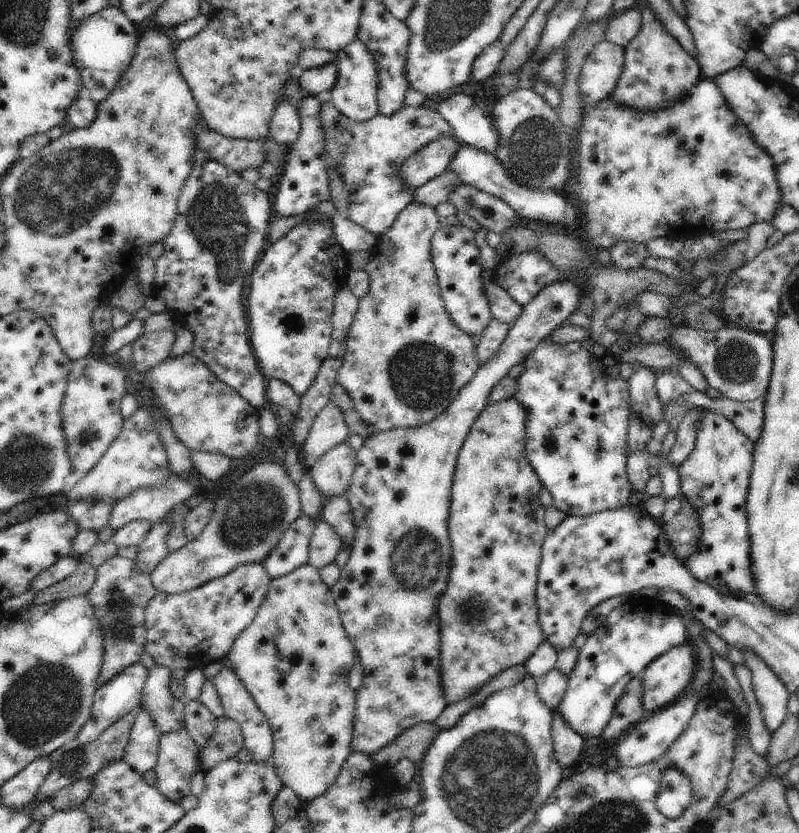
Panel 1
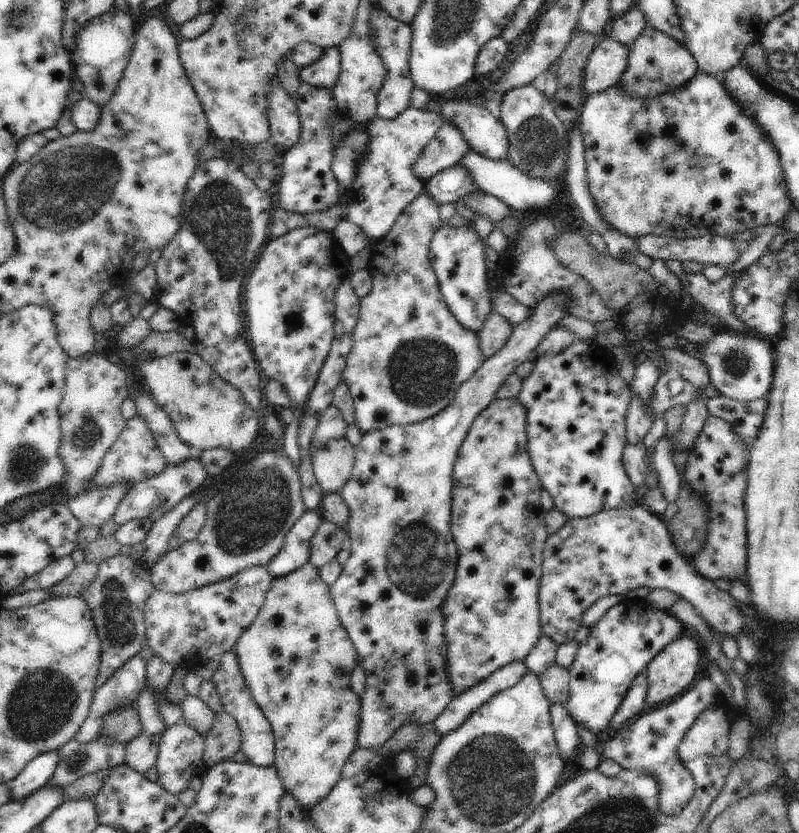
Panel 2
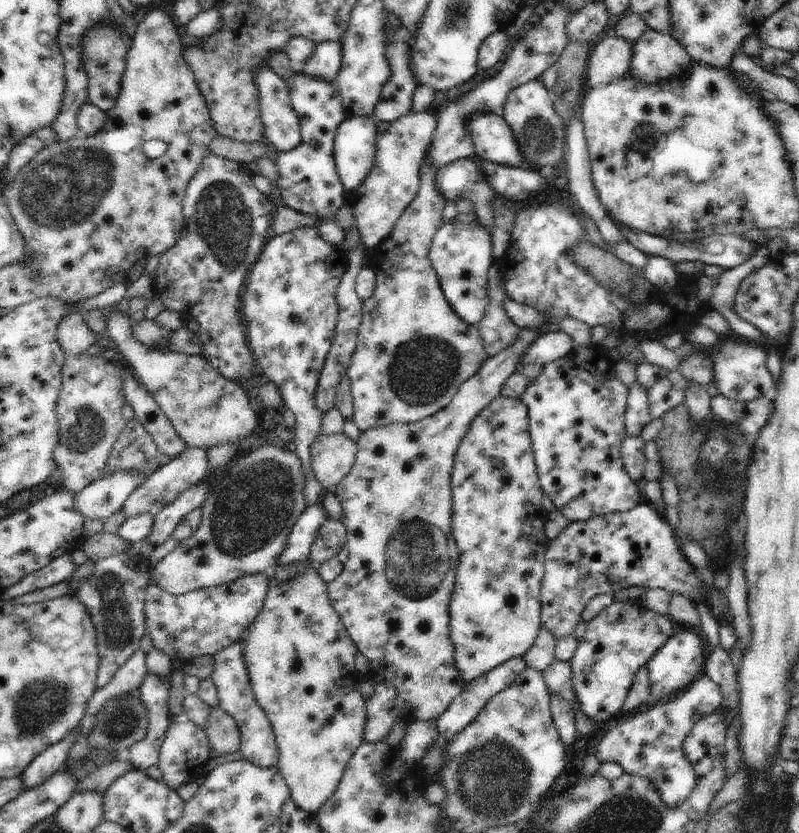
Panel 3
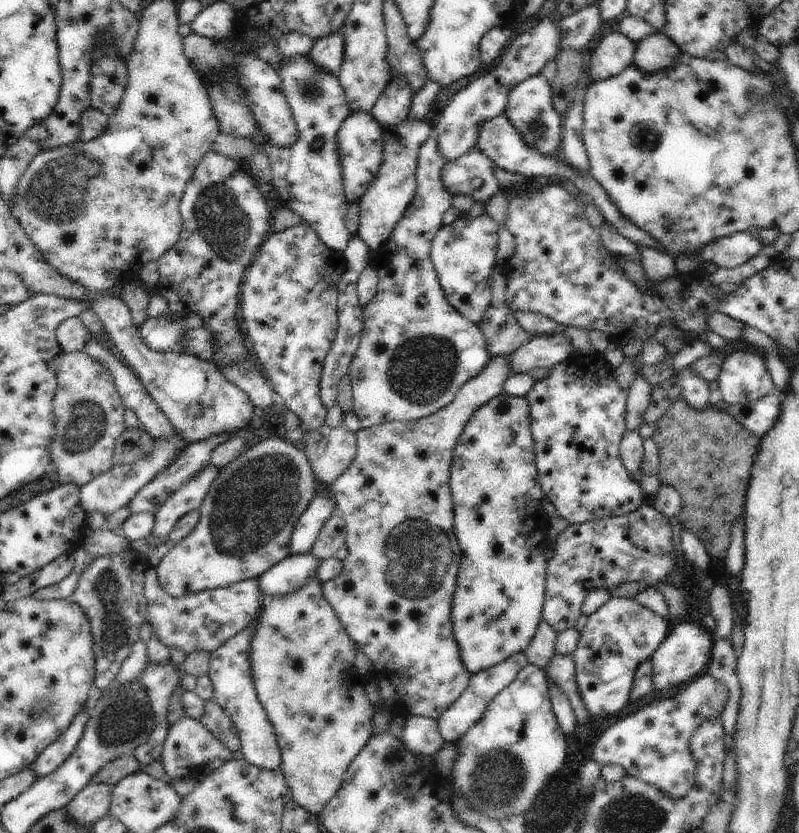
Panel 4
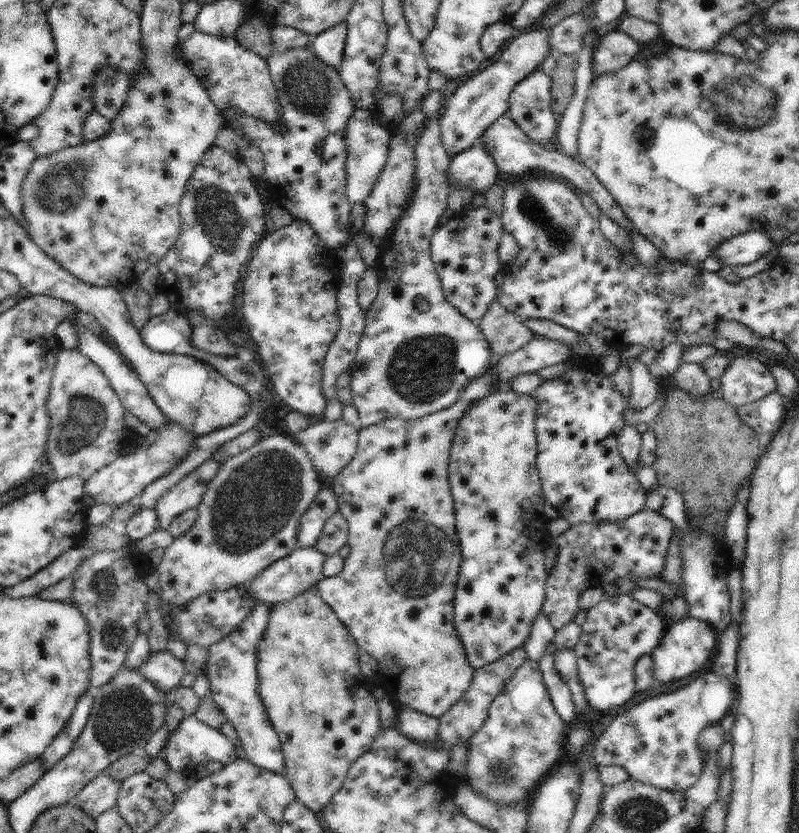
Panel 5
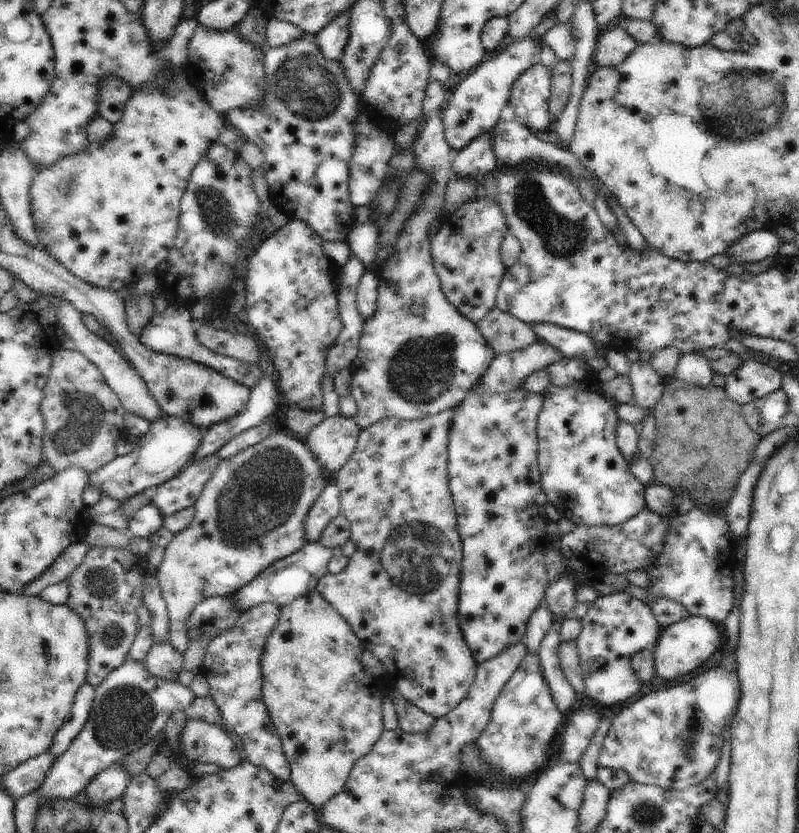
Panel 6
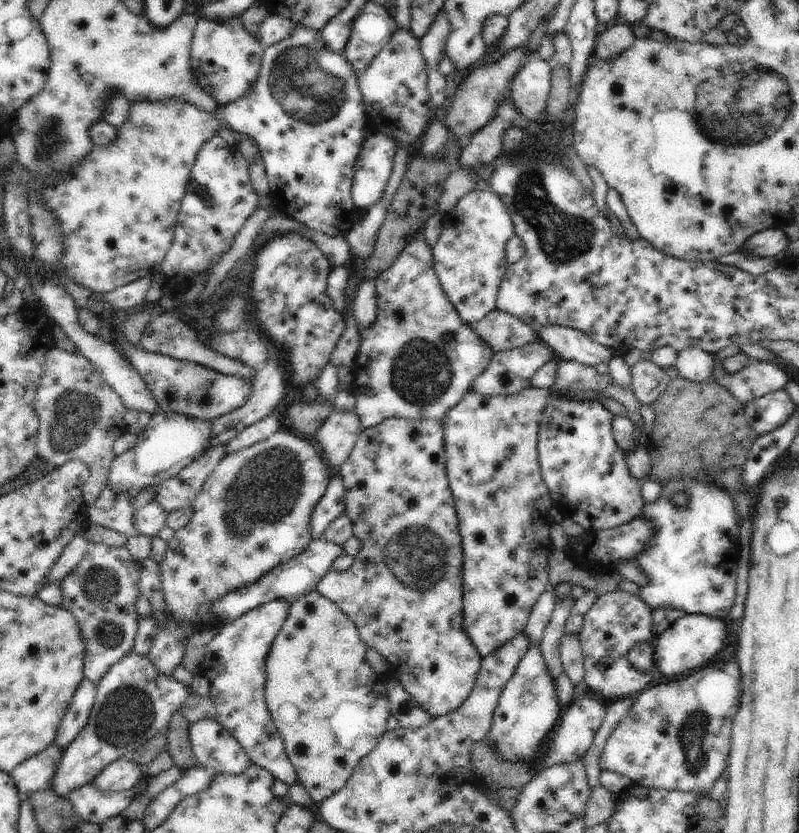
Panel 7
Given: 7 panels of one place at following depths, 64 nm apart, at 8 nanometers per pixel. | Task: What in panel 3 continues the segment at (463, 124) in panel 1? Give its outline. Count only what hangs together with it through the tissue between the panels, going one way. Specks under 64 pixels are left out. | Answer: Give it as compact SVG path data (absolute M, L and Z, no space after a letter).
M476 112L468 118L466 130L470 132L476 156L502 166L524 166L512 128L501 116Z

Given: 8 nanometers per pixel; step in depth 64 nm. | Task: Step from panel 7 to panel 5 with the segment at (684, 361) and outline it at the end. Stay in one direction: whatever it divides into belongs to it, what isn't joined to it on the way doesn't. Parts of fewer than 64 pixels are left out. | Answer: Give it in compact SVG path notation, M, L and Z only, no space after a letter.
M682 358L682 363L672 377L672 383L686 390L694 399L712 392L711 379L699 363L692 363Z

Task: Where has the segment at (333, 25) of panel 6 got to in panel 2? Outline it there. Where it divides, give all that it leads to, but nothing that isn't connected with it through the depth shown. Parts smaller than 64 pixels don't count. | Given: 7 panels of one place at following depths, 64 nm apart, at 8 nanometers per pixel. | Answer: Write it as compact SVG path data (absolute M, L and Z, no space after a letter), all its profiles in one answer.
M326 48L324 56L299 72L300 81L314 88L333 89L340 74L339 48Z

